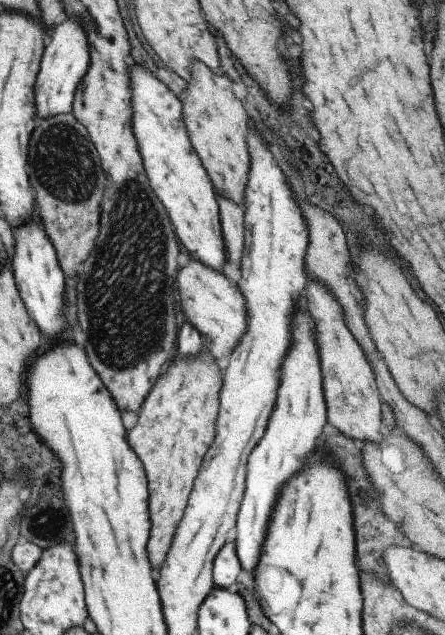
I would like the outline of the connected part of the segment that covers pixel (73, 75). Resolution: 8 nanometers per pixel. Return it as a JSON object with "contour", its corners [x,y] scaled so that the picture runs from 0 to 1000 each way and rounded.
{"contour":[[[169,33],[137,36],[119,55],[110,71],[101,74],[92,112],[88,112],[79,129],[79,172],[83,172],[83,189],[106,187],[133,178],[155,178],[164,162],[169,137],[178,134],[182,123],[193,117],[200,102],[200,83],[196,83],[196,65],[187,58],[191,52]]]}

